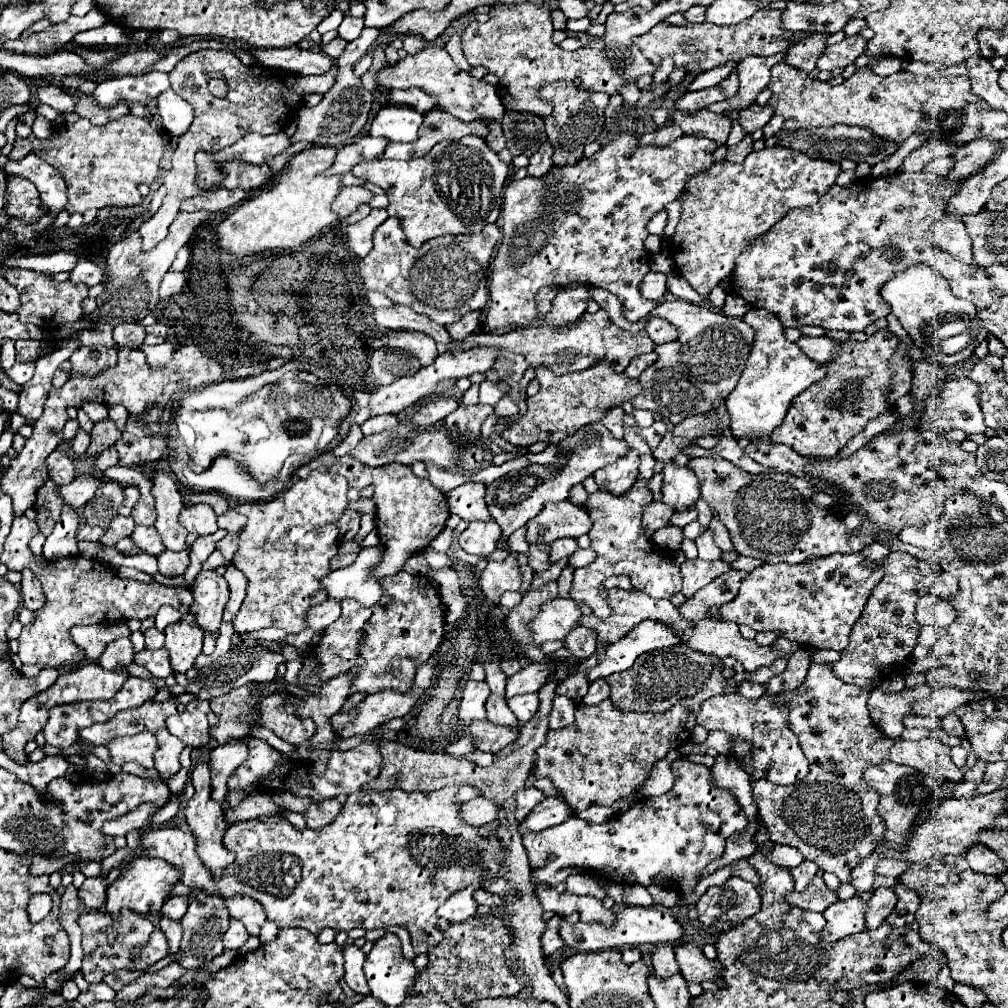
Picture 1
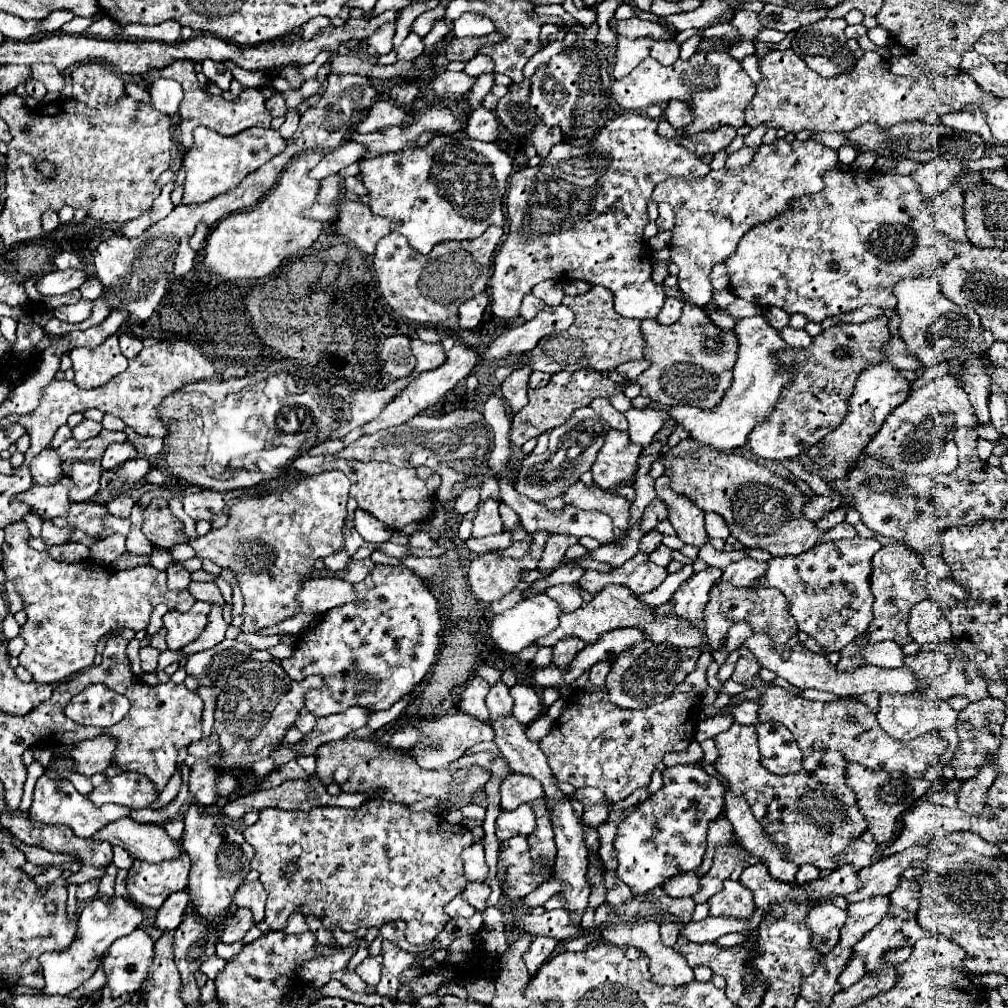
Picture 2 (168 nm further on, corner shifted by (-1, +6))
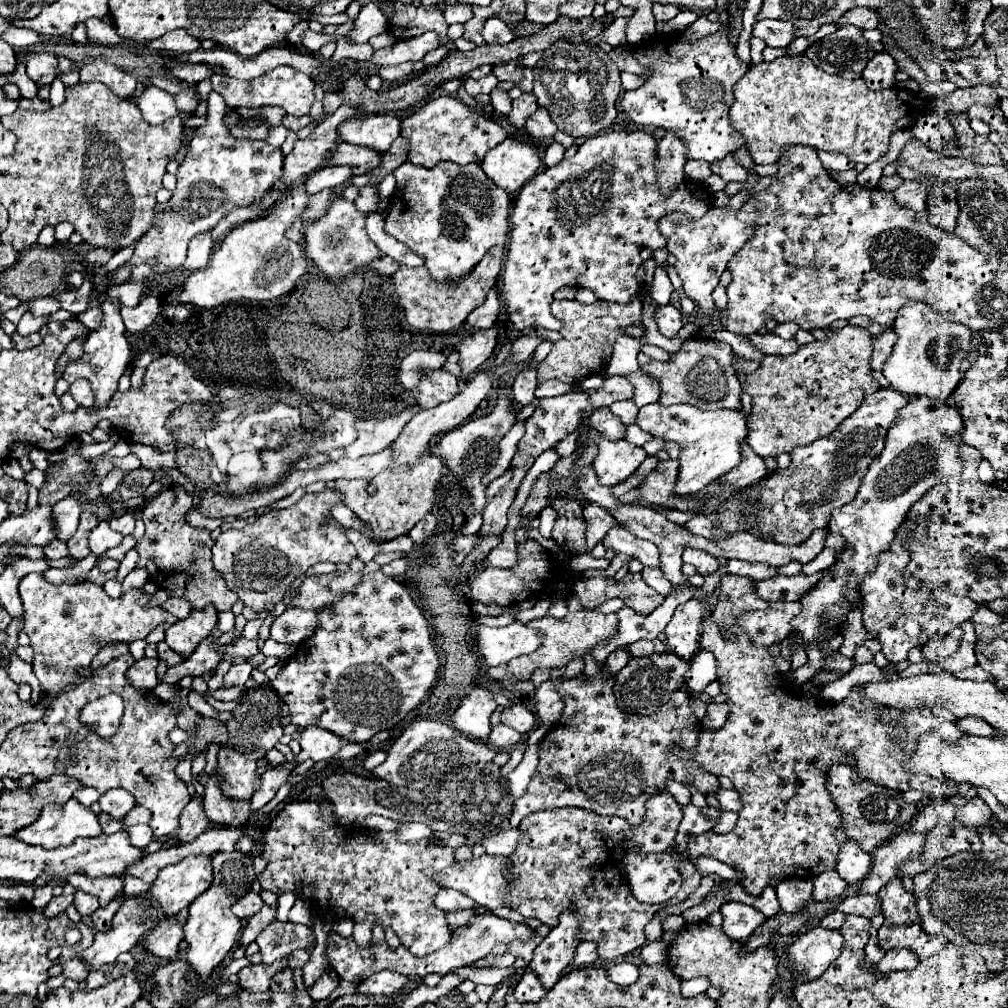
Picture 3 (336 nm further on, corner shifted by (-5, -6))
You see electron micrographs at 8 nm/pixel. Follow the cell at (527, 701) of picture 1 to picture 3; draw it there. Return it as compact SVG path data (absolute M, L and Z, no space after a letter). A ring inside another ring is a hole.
M514 704L512 708L506 708L500 716L500 722L512 726L520 734L528 734L536 726L536 716L524 706L524 704Z

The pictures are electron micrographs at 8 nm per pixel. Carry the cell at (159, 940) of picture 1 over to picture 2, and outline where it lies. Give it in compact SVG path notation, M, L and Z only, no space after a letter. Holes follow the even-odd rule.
M138 928L128 938L120 938L108 948L108 954L98 960L98 968L104 970L112 998L124 996L128 992L138 992L148 966L152 964L154 942L146 930Z

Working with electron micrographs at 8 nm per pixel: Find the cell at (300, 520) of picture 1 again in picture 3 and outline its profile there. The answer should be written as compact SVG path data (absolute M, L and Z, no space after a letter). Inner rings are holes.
M326 488L318 494L304 494L290 508L268 510L240 530L222 532L211 549L214 568L248 608L262 612L266 604L282 602L290 584L310 566L318 562L350 564L356 558L354 546L344 534L346 528L332 518L330 510L338 504L342 504L340 490Z

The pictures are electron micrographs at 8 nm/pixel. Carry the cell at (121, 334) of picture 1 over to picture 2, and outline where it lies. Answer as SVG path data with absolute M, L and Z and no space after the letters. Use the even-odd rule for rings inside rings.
M124 332L124 334L120 334L120 348L122 348L122 354L124 354L128 360L132 360L132 358L136 358L136 354L138 354L144 346L142 346L142 340L140 340L140 338L134 338L132 334Z

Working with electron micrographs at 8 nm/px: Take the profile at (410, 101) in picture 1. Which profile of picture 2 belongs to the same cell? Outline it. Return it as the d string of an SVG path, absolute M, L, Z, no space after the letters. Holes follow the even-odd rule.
M440 72L434 80L434 92L438 96L462 96L472 88L476 78L464 72Z

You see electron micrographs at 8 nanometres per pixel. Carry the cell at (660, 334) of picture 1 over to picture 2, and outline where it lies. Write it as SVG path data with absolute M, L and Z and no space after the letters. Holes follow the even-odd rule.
M666 298L666 304L664 304L662 312L656 316L656 320L660 324L664 324L664 326L676 322L680 318L680 314L682 314L682 306L684 306L682 300L678 300L678 298Z

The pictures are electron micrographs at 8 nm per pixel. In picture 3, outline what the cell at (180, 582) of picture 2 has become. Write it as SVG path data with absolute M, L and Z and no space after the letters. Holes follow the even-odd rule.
M168 598L164 604L162 604L170 614L174 614L176 618L184 620L190 616L190 612L194 610L192 604L186 600L186 598Z

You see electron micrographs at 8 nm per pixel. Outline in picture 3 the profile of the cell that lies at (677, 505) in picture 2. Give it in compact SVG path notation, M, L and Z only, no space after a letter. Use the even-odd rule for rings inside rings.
M686 546L686 548L684 548L684 554L682 554L682 560L694 564L696 570L698 570L698 574L702 574L702 576L718 570L716 558L714 558L710 552L706 552L706 550L698 550L698 548Z

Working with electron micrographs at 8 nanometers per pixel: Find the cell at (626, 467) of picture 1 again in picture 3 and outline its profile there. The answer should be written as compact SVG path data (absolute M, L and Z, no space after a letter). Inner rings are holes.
M604 438L600 440L598 448L600 452L594 460L594 470L602 486L616 486L624 482L646 458L646 452L642 448L636 448L626 440L612 442Z

